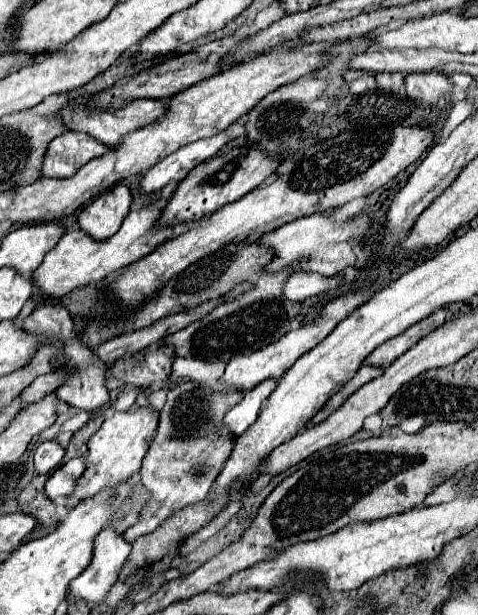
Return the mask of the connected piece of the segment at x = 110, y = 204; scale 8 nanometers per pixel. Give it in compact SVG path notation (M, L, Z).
M122 183L106 189L102 195L98 195L92 203L88 203L80 215L78 215L78 223L82 227L84 233L88 233L94 239L108 239L112 237L128 209L130 209L132 197L130 197L130 189Z

